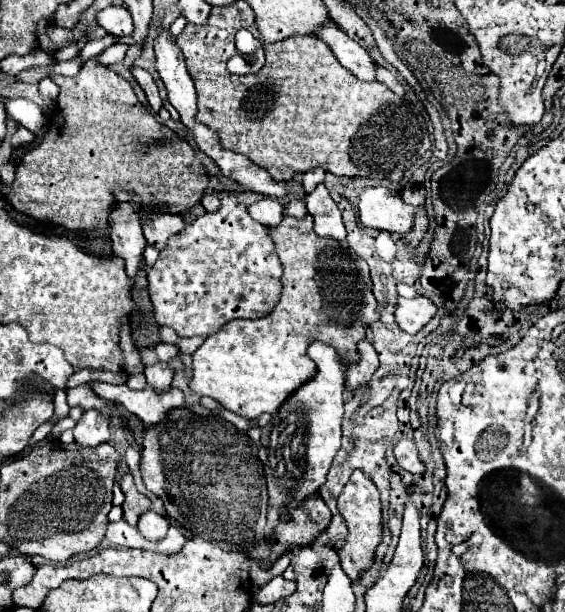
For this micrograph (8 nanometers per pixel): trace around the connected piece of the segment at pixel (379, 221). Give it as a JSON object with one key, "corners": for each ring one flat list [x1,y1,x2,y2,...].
{"corners":[[378,185,366,189,360,195,358,213,364,227,404,235,412,231,416,211,414,207,402,201,400,193]]}

